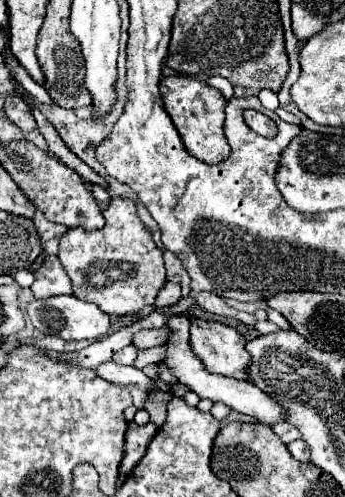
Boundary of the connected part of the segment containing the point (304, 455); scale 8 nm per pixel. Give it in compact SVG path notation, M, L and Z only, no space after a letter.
M303 439L289 443L289 445L287 445L287 449L289 449L289 451L291 451L291 455L293 455L295 459L299 459L301 463L307 463L307 461L309 461L311 451L309 451L309 445L307 445Z

